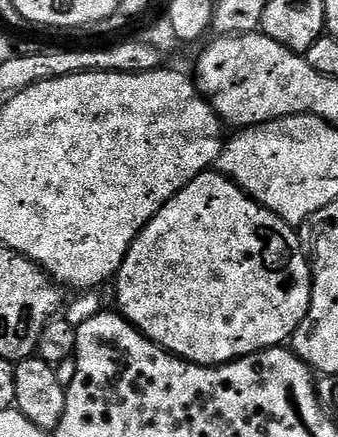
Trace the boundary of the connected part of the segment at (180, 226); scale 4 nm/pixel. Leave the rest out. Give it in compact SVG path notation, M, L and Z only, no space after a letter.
M210 169L195 177L178 195L171 197L151 217L151 221L137 232L135 241L125 254L115 276L117 283L116 310L124 315L141 334L146 335L152 343L162 347L178 359L186 359L188 363L200 363L202 367L216 367L222 363L231 363L235 359L242 359L245 355L255 355L259 351L266 351L268 347L280 347L286 341L292 340L295 329L303 321L307 309L311 305L311 289L313 288L313 272L310 260L301 252L301 243L290 224L284 223L275 213L271 213L263 205L259 205L240 191L225 175Z

